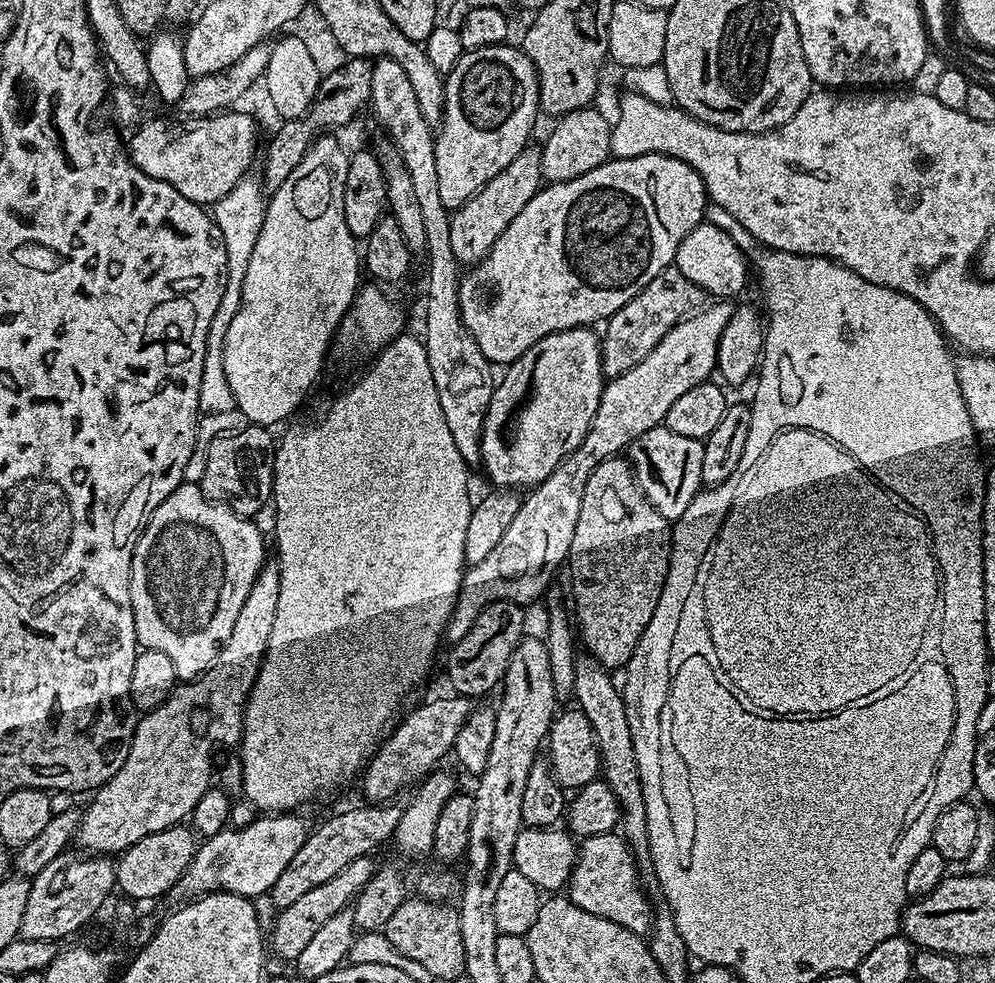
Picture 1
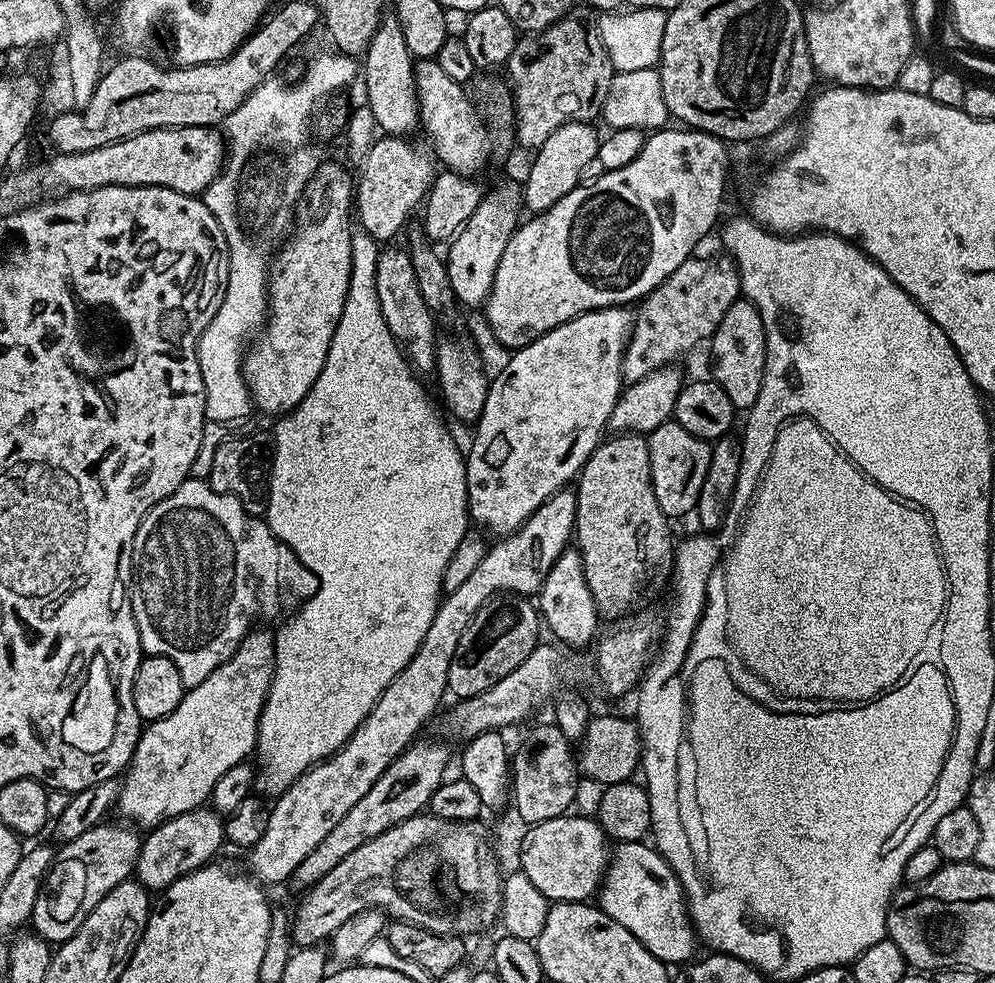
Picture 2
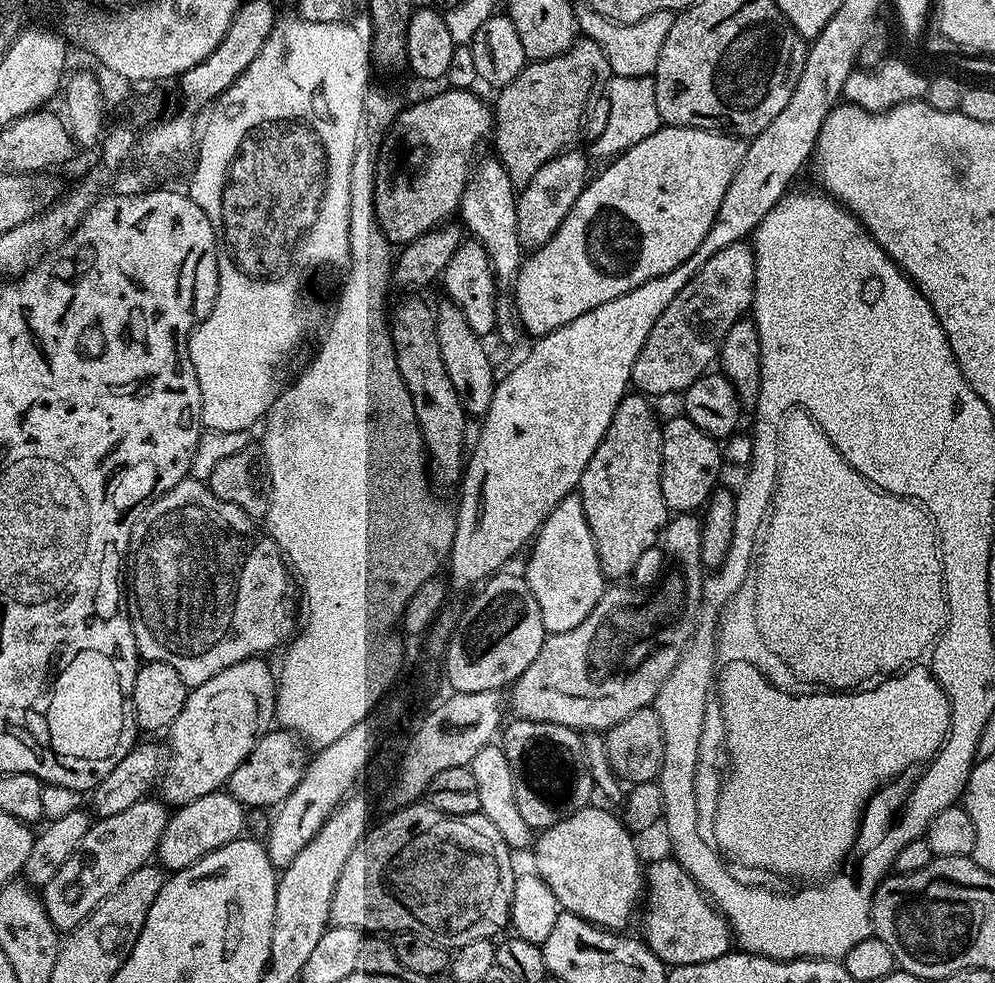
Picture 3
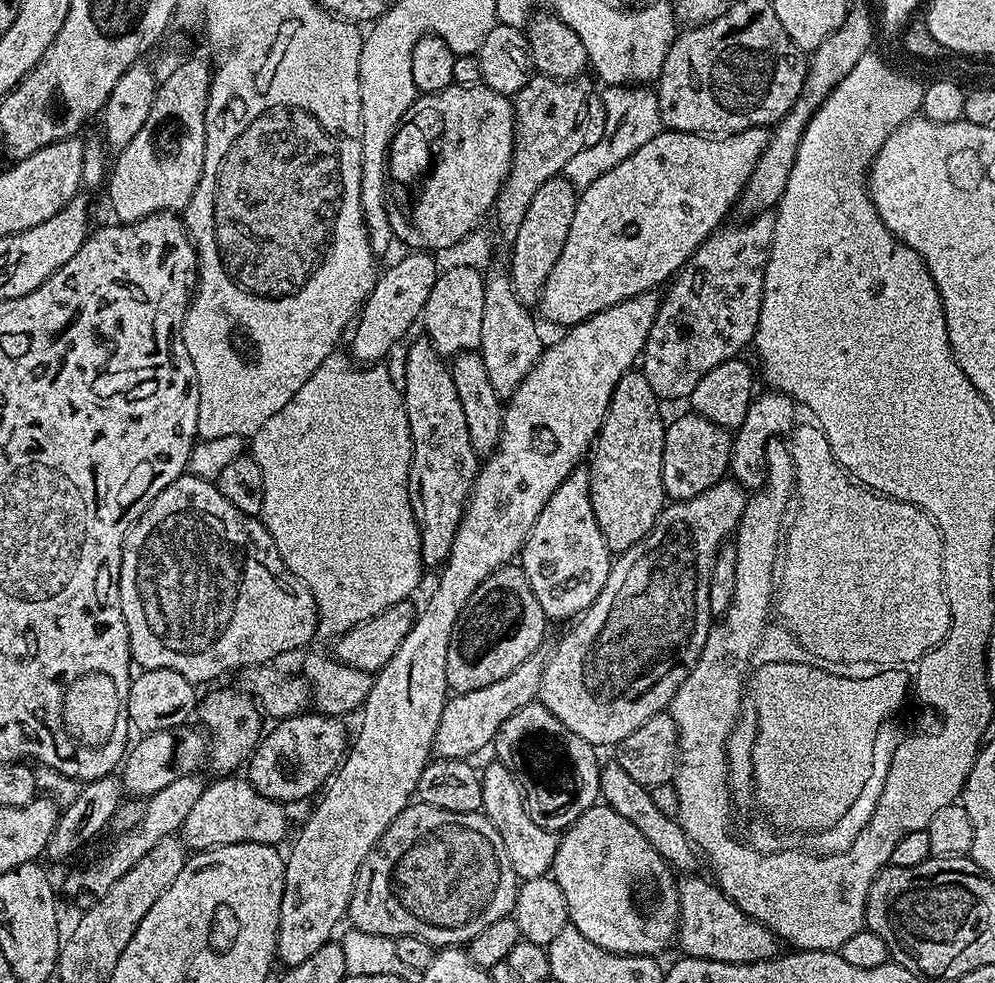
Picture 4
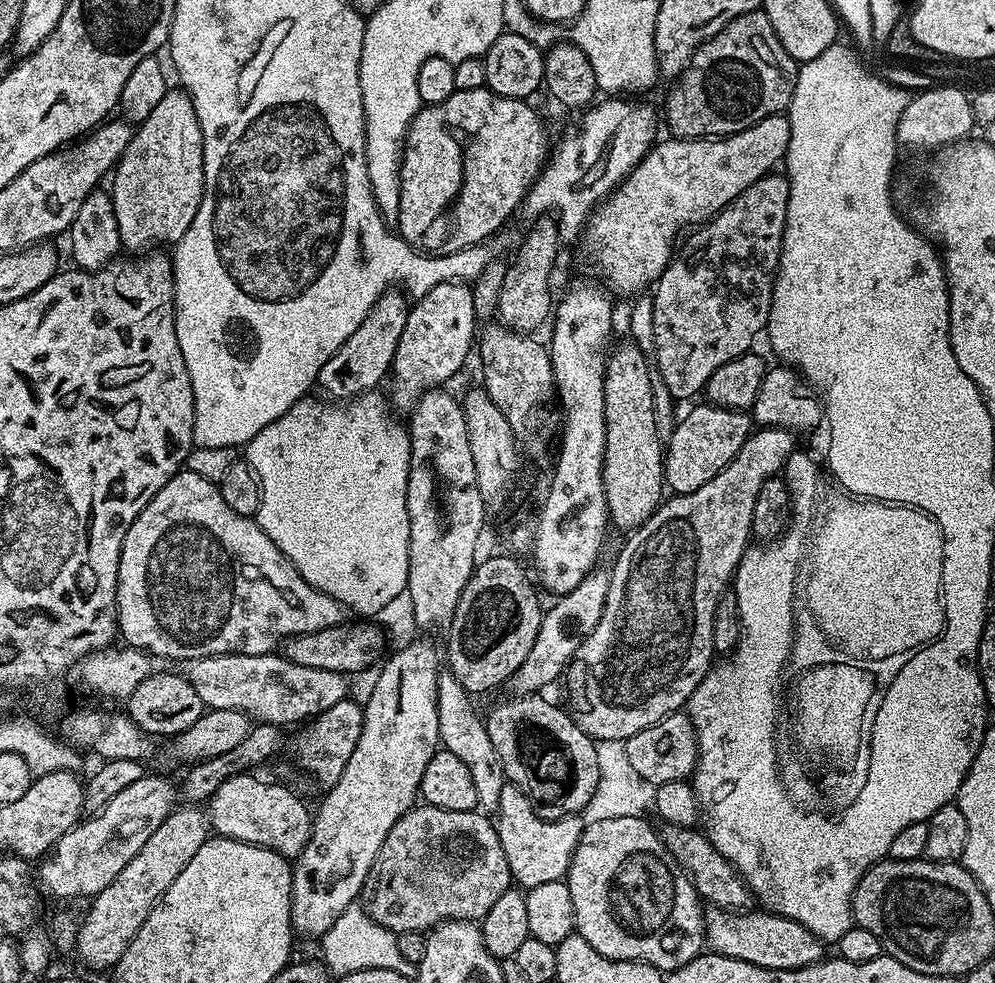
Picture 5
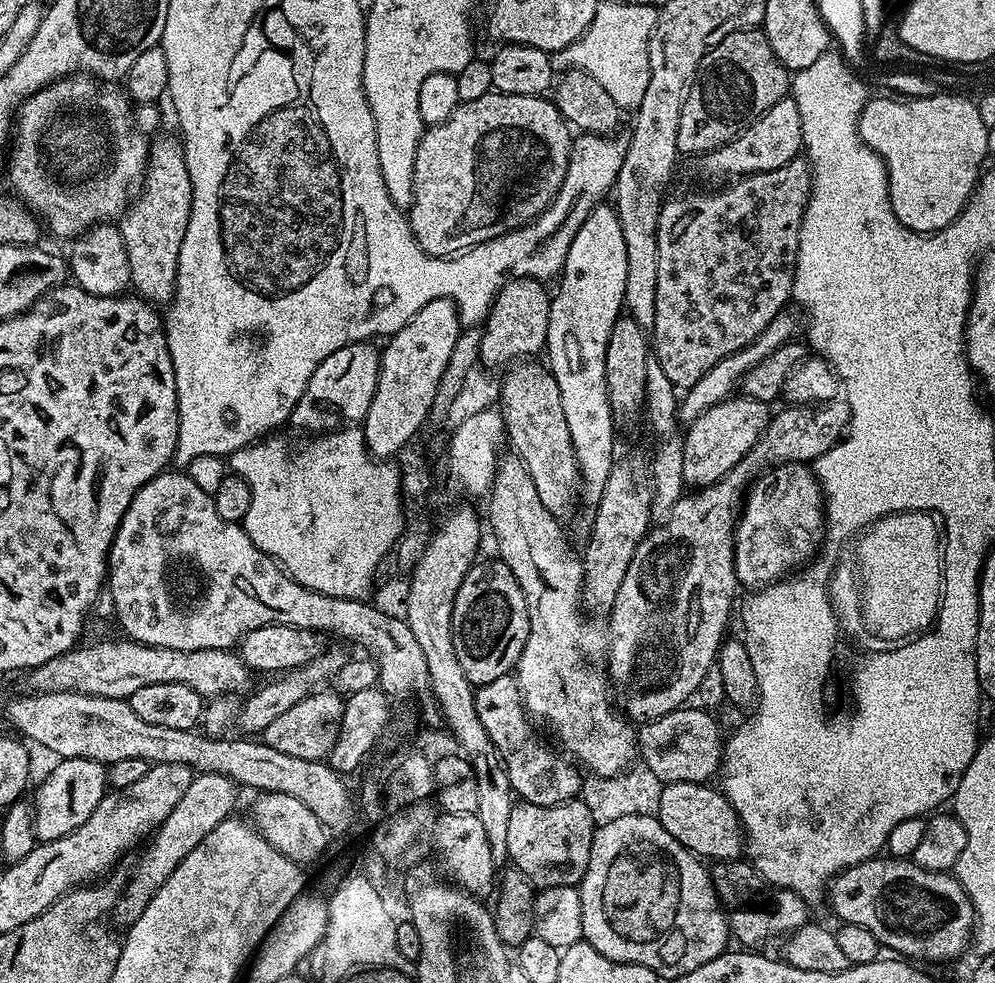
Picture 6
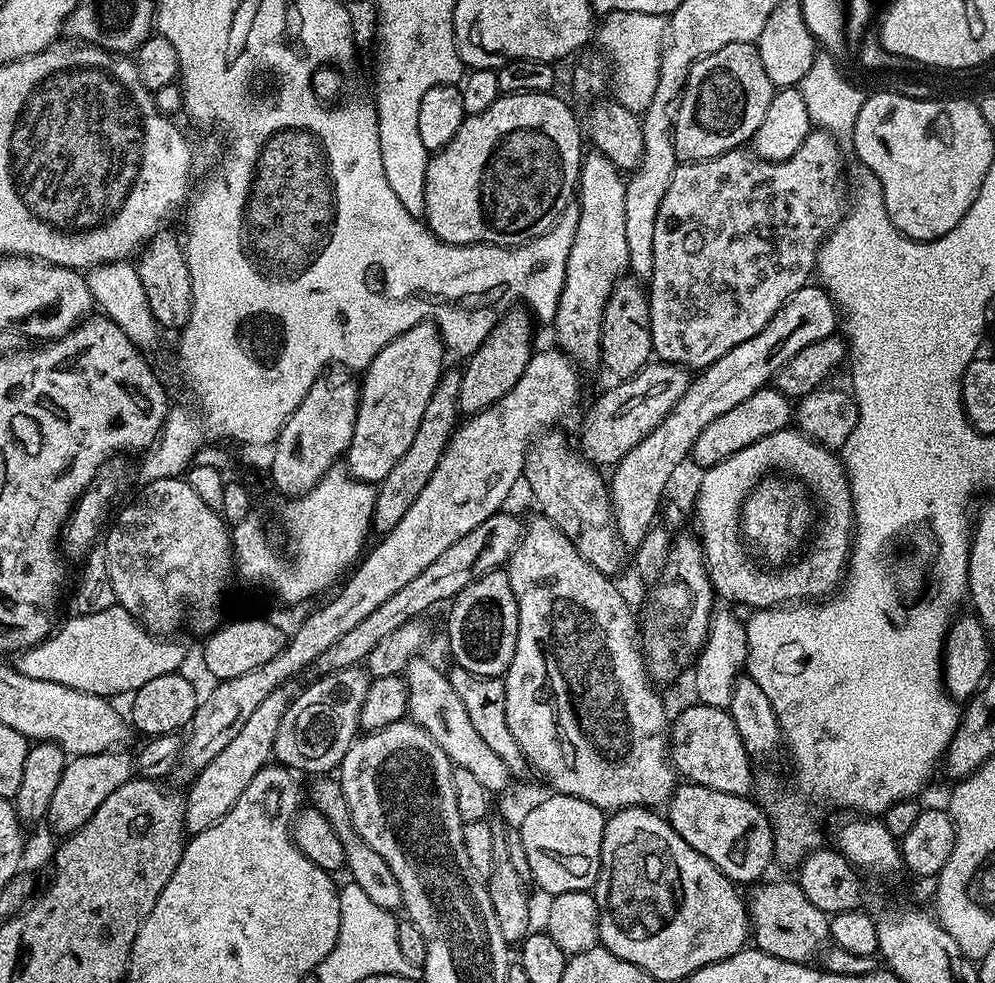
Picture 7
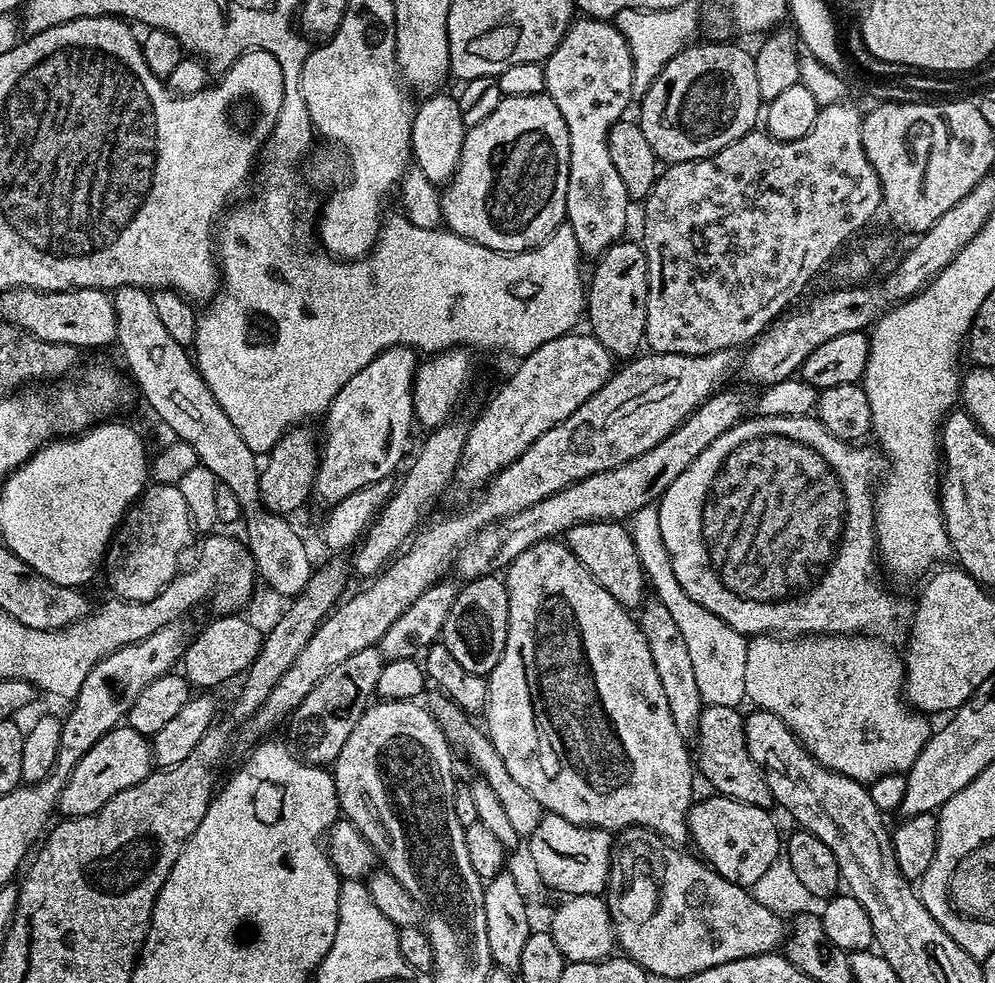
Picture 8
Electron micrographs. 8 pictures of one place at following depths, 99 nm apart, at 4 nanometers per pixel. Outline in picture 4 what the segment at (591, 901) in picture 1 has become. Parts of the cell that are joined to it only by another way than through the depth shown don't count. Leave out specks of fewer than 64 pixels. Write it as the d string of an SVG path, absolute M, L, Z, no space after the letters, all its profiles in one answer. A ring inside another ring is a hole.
M688 874L679 881L680 890L680 927L678 929L678 945L685 957L693 956L699 960L714 962L730 962L731 964L753 964L759 960L773 960L781 951L781 941L766 926L762 926L754 918L750 918L733 902L715 883L706 881L700 874Z

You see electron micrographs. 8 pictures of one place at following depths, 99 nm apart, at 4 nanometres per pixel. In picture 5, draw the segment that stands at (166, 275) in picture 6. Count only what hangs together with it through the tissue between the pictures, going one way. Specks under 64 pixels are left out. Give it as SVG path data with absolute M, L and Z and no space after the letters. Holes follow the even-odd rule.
M169 90L162 102L150 110L148 117L139 121L132 141L117 161L111 178L110 195L114 202L114 218L118 218L121 245L132 251L129 253L144 254L164 246L160 244L175 245L182 234L190 230L190 222L194 222L194 214L198 214L204 193L204 143L198 116L194 114L192 99L187 92Z

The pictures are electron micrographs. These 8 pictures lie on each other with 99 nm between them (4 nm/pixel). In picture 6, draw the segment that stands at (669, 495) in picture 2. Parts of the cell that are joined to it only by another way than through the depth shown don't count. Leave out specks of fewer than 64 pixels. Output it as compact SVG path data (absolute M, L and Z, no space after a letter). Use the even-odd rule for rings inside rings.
M733 394L728 399L718 402L718 406L710 406L698 418L687 425L688 432L683 433L682 474L685 485L693 489L709 488L718 482L758 442L758 438L766 430L770 419L769 405L758 398L750 398L743 394Z

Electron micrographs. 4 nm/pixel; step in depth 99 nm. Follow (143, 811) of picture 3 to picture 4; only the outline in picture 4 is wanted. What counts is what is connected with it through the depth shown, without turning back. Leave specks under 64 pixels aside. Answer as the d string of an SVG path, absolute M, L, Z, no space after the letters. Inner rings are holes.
M193 774L177 778L175 782L170 782L170 786L147 797L143 801L144 813L140 821L133 828L117 831L116 837L109 842L108 849L97 860L85 868L78 869L77 872L70 873L64 880L64 888L62 884L63 895L65 892L76 900L82 899L83 896L92 896L91 898L104 896L106 890L110 890L110 886L114 886L114 882L118 882L118 878L122 878L122 874L126 874L126 870L134 867L145 854L150 854L150 850L154 850L154 846L158 846L162 838L179 833L190 810L198 802L198 798L202 798L205 787L206 780L203 780L200 774Z

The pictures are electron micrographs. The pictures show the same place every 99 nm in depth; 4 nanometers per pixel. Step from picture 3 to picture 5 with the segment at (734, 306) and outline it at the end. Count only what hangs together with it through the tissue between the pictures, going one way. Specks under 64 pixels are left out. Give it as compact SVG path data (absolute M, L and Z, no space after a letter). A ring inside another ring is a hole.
M776 175L758 178L758 182L742 190L734 202L726 205L711 220L699 225L691 233L693 236L683 241L684 249L682 244L678 255L666 266L654 285L654 368L660 372L662 381L676 402L699 397L710 374L714 374L718 366L726 366L726 362L749 351L755 345L752 343L756 335L759 332L761 335L768 327L772 291L786 230L786 208L790 198L787 179L783 175Z

